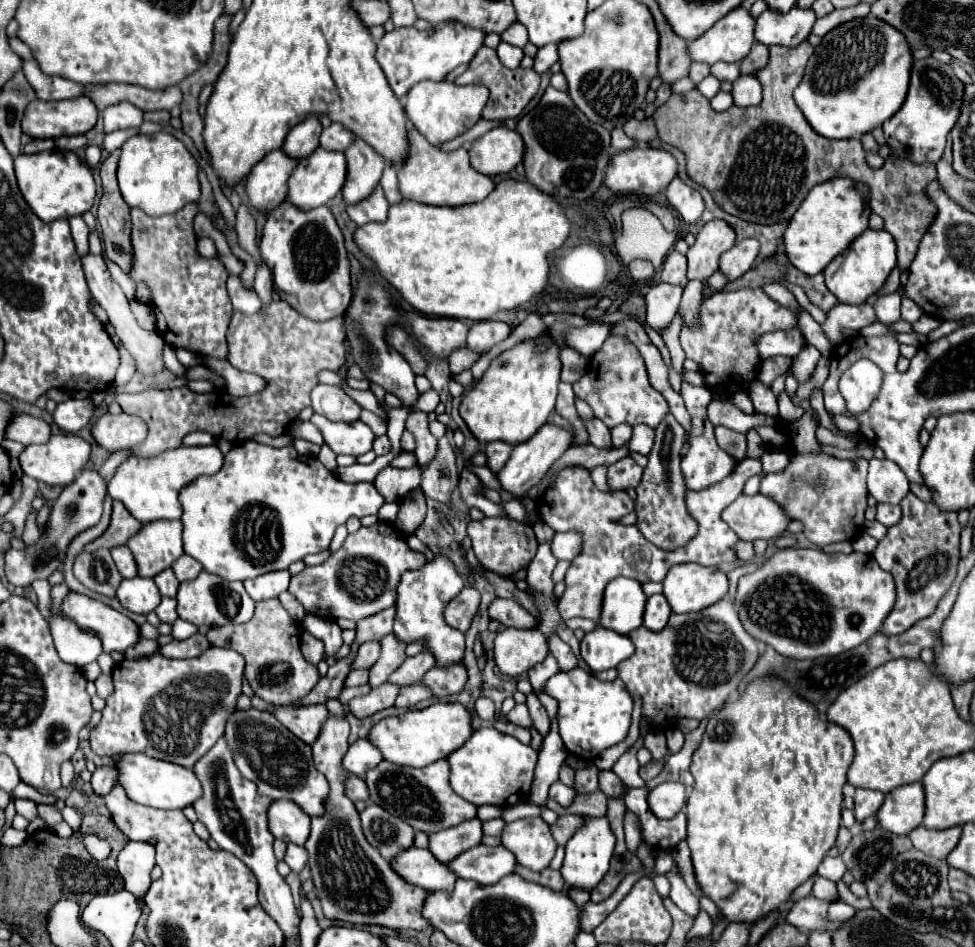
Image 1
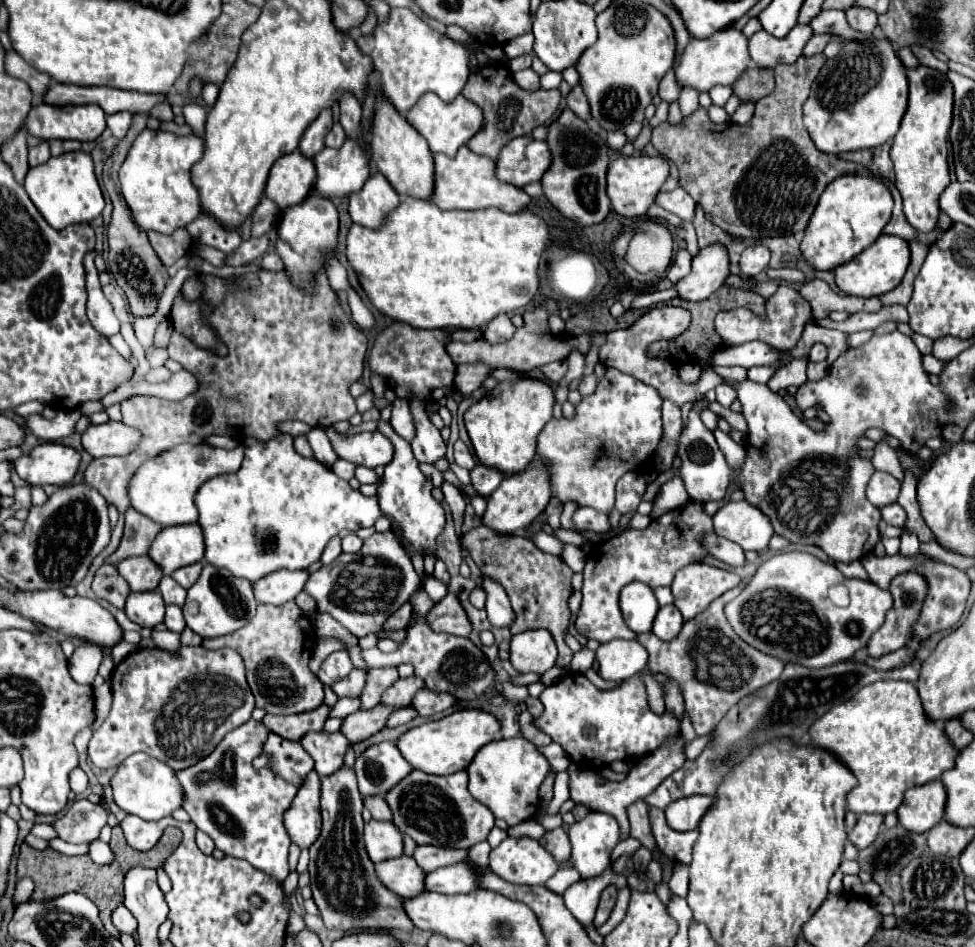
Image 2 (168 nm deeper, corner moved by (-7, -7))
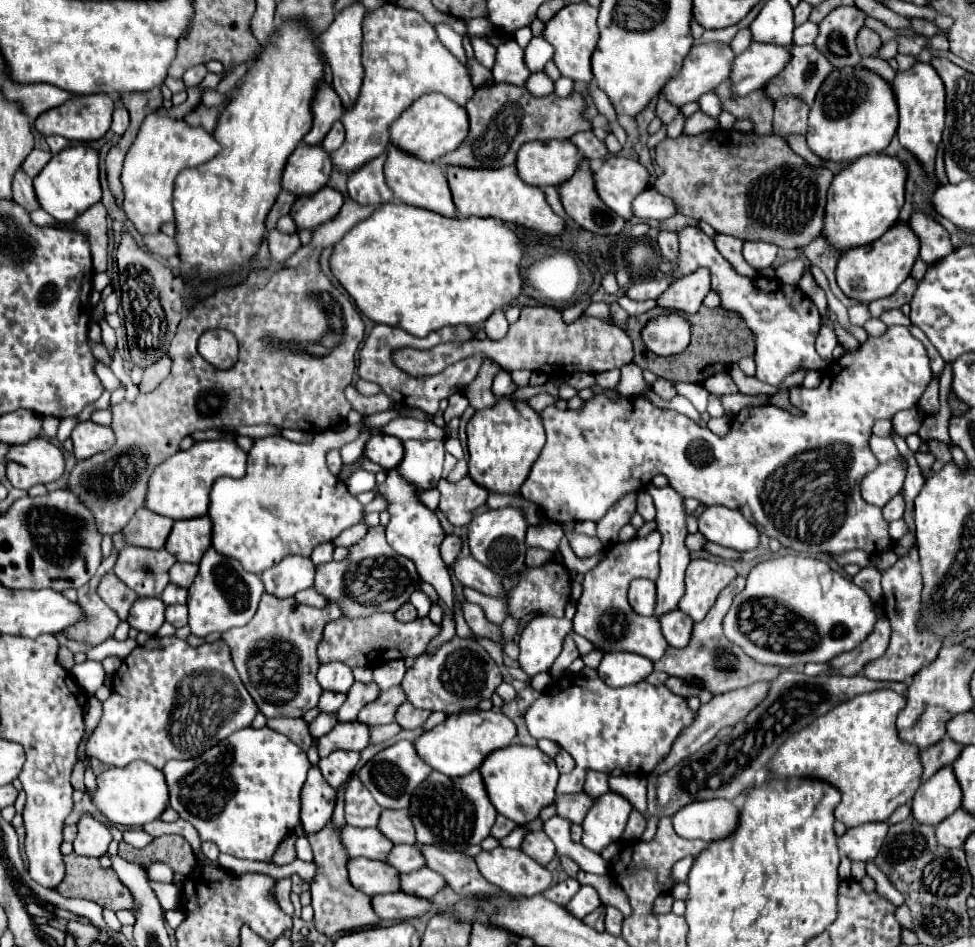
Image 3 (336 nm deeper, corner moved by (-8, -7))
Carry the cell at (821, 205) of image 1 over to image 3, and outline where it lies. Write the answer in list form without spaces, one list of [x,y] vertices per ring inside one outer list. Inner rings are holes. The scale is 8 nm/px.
[[[864,155],[842,169],[828,189],[822,231],[828,245],[844,253],[882,237],[898,221],[898,213],[904,205],[904,183],[906,169],[898,159],[888,155]]]

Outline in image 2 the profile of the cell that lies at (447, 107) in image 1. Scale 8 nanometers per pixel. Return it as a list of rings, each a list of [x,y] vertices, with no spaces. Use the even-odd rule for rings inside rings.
[[[425,93],[415,103],[415,107],[409,109],[405,119],[425,137],[425,141],[429,143],[429,149],[431,149],[433,155],[445,153],[449,157],[455,157],[457,149],[461,145],[465,145],[465,141],[469,141],[481,129],[481,125],[483,125],[481,109],[475,103],[467,101],[463,95],[459,95],[451,103],[443,103],[435,93]]]

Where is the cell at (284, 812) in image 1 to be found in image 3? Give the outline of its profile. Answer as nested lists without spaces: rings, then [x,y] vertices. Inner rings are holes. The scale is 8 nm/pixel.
[[[314,765],[308,771],[308,779],[302,787],[302,809],[300,809],[300,823],[306,835],[318,833],[326,821],[332,817],[336,805],[336,791],[330,787],[320,769]]]

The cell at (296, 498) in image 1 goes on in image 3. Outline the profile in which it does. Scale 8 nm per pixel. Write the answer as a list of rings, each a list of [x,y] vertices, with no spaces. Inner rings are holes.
[[[363,417],[356,425],[348,425],[340,433],[320,431],[314,435],[312,443],[294,443],[280,435],[254,439],[252,449],[248,451],[246,475],[242,479],[220,477],[212,485],[208,505],[208,517],[212,521],[212,547],[224,557],[238,559],[250,573],[260,575],[264,569],[278,565],[288,555],[310,557],[318,545],[332,541],[344,529],[360,523],[364,517],[364,505],[354,495],[350,495],[346,485],[336,475],[328,471],[326,451],[340,449],[344,443],[354,441],[365,419]]]

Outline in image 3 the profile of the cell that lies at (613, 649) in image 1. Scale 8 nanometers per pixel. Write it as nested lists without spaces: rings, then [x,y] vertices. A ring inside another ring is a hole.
[[[630,651],[606,653],[600,661],[598,675],[610,687],[624,687],[646,679],[652,673],[652,661]]]

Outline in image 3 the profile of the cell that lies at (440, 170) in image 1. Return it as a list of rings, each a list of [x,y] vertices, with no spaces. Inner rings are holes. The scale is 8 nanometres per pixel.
[[[448,165],[446,177],[448,177],[452,199],[460,217],[468,217],[468,215],[496,217],[504,223],[518,223],[546,235],[560,235],[564,229],[562,217],[558,217],[552,211],[552,207],[546,203],[542,189],[526,185],[516,175],[514,165],[506,165],[500,169],[470,169],[470,167]]]

